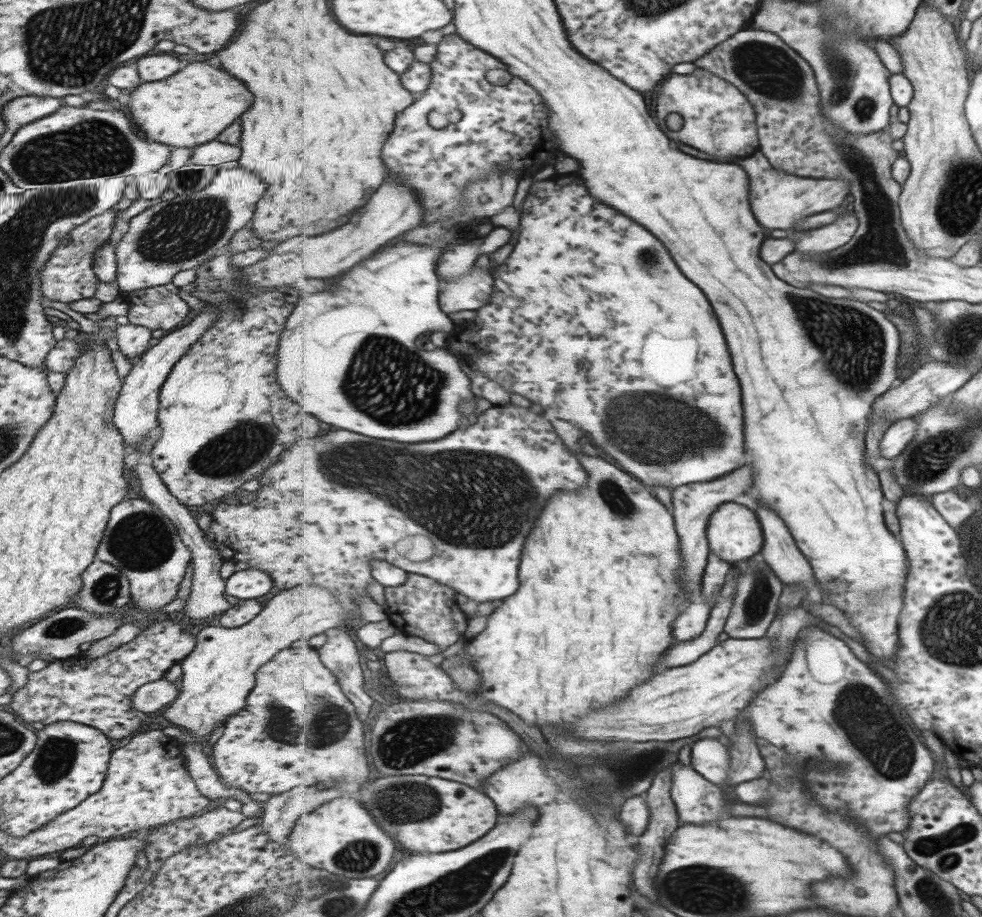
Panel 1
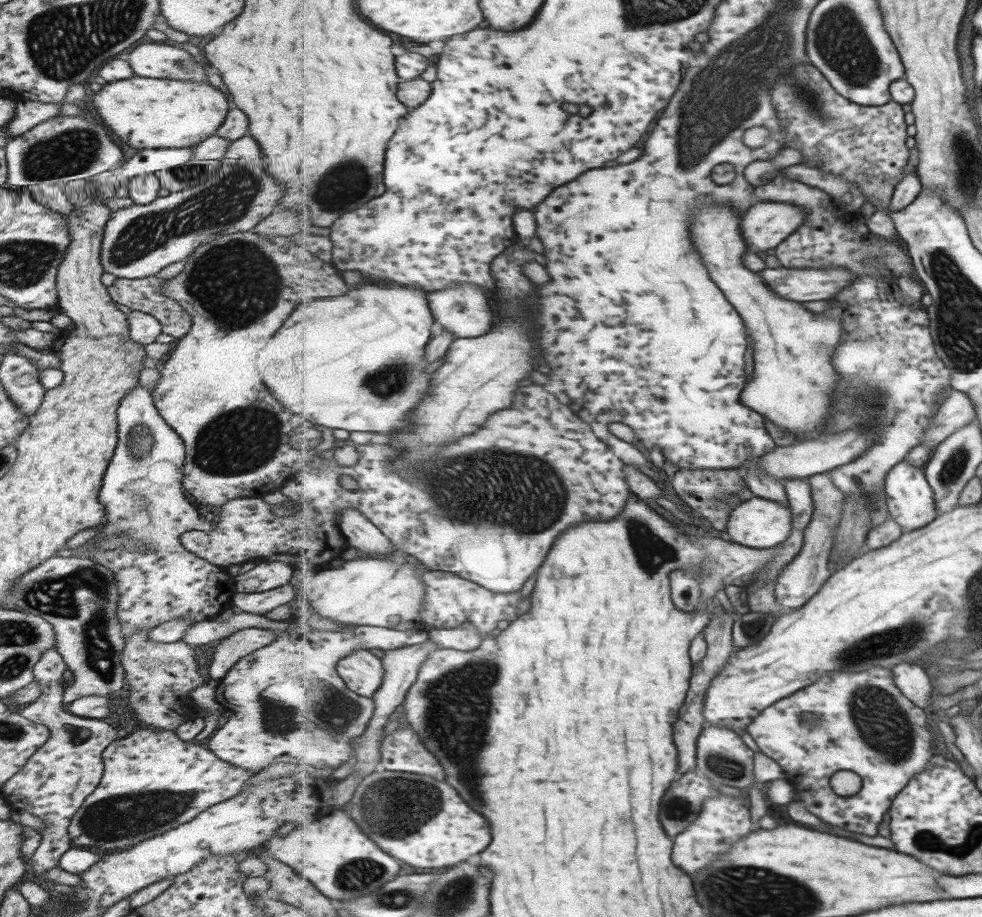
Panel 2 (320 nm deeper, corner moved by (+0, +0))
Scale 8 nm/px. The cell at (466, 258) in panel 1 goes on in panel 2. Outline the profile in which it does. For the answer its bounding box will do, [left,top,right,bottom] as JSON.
[429,284,494,339]

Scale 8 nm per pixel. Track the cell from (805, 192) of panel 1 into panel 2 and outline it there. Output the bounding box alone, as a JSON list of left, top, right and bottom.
[743,202,805,252]

